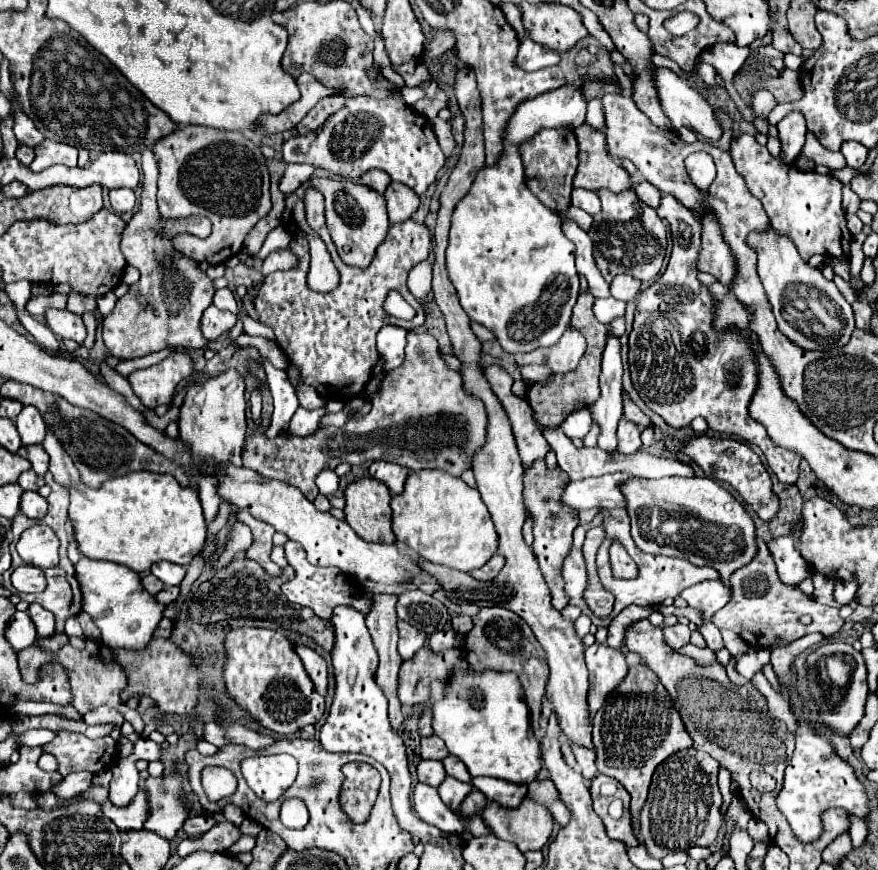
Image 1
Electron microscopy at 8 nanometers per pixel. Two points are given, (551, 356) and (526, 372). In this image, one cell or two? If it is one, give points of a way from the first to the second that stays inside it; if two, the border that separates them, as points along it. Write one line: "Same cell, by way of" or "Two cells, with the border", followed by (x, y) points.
Two cells, with the border (521, 367), (530, 364), (547, 365), (547, 367), (551, 369), (552, 373)

